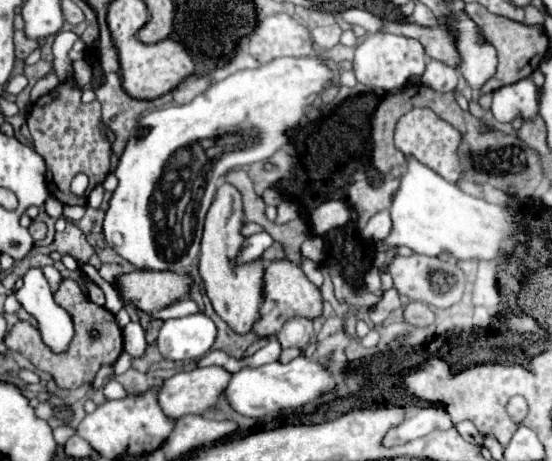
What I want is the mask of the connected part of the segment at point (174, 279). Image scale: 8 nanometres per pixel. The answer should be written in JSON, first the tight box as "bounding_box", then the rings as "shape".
{"bounding_box":[116,270,192,312],"shape":[[[136,270],[122,274],[116,284],[120,286],[120,300],[124,304],[144,312],[154,312],[188,296],[192,280],[176,272]]]}

